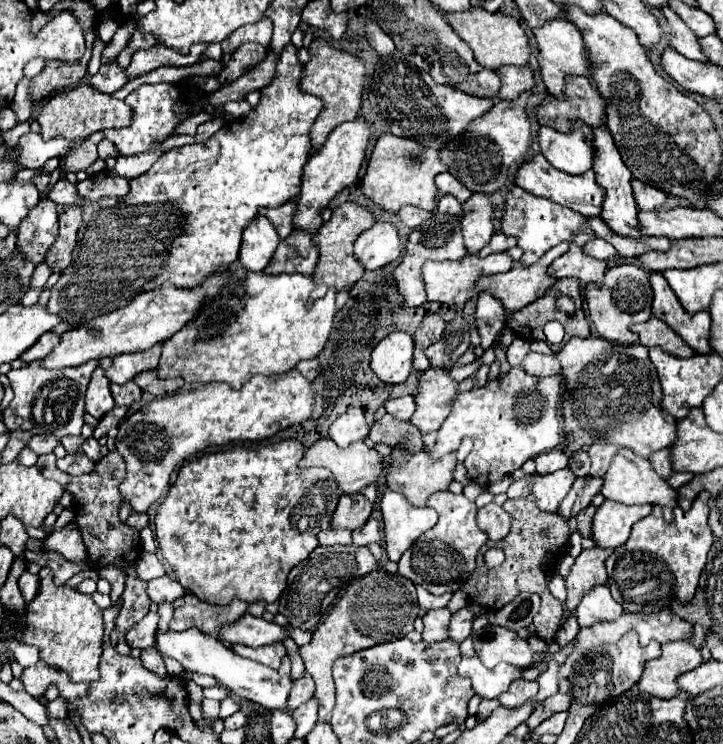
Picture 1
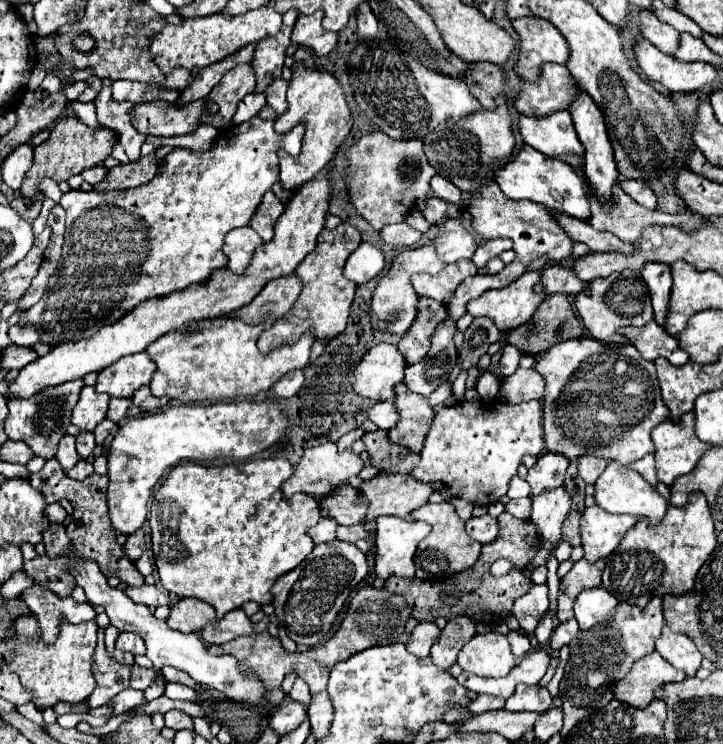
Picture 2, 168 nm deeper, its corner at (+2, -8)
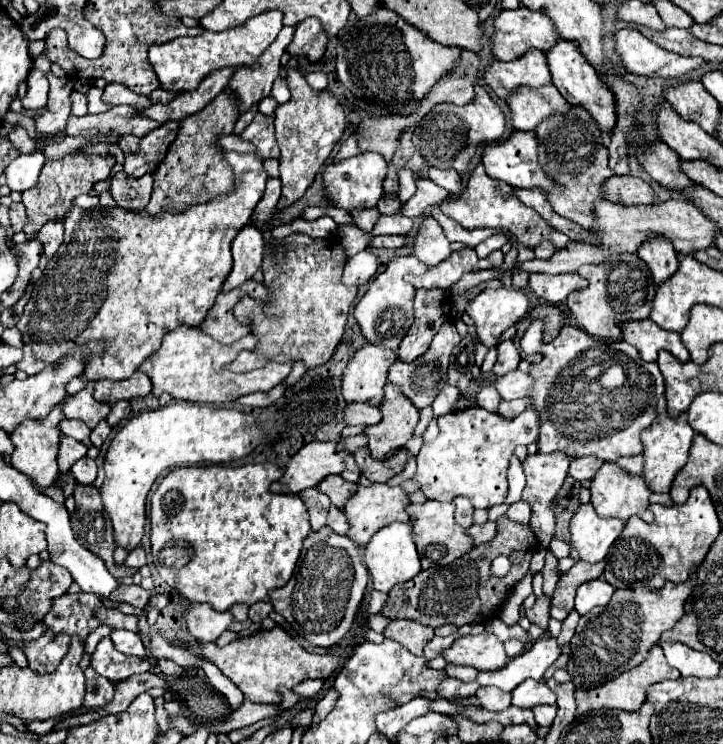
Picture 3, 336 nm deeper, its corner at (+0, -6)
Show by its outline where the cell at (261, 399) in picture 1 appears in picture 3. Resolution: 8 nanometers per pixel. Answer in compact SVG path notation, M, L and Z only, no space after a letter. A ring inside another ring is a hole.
M171 403L165 407L159 407L155 411L143 411L135 415L127 425L115 435L111 441L107 455L105 455L105 483L101 485L99 493L103 499L103 509L111 517L113 523L113 537L115 545L123 547L125 551L133 551L141 545L143 527L145 527L145 501L151 485L161 475L161 471L167 471L171 467L189 467L197 463L229 463L235 459L241 459L249 455L261 441L261 427L255 425L255 419L247 413L235 411L235 409L215 409L209 405L197 405L197 403Z

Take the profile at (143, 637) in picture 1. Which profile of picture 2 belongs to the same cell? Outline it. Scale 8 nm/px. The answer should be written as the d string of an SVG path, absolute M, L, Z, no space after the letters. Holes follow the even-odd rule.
M121 633L115 641L115 647L121 649L121 651L129 651L133 655L143 655L145 653L145 645L141 643L141 637L133 635L133 633Z

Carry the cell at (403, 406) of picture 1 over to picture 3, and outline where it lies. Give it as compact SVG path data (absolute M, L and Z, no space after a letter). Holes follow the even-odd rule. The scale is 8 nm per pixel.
M351 403L343 409L345 425L375 425L381 421L379 407L363 405L363 403Z

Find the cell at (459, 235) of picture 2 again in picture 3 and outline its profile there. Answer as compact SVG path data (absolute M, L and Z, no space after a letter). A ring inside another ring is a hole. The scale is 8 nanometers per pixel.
M423 217L413 245L413 255L419 257L427 267L441 263L451 255L451 243L447 241L441 225L433 217Z

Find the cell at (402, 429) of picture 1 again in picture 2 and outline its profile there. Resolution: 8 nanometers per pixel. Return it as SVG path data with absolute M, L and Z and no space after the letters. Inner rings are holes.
M377 429L373 433L363 435L363 443L371 457L371 463L381 471L389 473L411 473L419 463L419 455L409 451L409 447L397 445L389 439L387 431Z

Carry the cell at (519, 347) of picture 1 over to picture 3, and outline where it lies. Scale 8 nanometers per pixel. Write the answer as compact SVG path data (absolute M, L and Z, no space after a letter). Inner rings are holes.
M501 341L497 345L497 363L493 367L495 377L501 377L501 375L517 369L519 361L521 361L521 353L517 351L515 343L513 341Z

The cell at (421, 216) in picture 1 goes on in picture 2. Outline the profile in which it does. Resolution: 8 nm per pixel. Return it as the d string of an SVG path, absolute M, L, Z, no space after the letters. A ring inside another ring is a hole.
M405 221L403 223L393 223L393 225L385 225L381 229L381 237L387 241L387 243L393 243L393 245L405 245L405 247L411 247L415 243L421 241L421 231L409 227Z

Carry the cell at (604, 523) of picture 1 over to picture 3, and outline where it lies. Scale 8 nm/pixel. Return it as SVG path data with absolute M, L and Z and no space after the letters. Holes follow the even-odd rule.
M591 503L579 505L569 523L571 545L577 549L579 559L587 563L603 561L609 547L623 531L623 525L625 521L621 519L599 517Z

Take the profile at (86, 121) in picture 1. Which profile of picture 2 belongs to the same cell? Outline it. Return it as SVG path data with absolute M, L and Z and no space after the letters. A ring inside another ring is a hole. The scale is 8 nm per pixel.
M77 117L59 119L53 125L53 129L51 129L49 139L35 147L35 155L33 155L33 165L29 169L29 177L21 185L23 197L29 203L39 193L37 183L39 183L41 177L51 177L53 181L67 181L71 175L77 175L83 169L95 167L97 163L101 163L105 157L111 155L111 149L113 149L115 143L117 143L117 135L115 135L113 129L107 129L107 127L91 129Z

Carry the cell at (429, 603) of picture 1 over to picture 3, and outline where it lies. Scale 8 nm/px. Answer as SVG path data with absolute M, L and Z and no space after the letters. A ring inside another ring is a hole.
M391 523L385 529L381 529L379 533L375 533L375 537L365 547L363 561L371 573L373 587L381 593L389 593L397 583L405 583L413 579L421 571L421 565L419 565L415 543L413 543L411 525L409 523Z

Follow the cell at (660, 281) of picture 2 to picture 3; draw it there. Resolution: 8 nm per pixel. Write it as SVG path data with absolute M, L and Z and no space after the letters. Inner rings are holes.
M653 235L647 241L641 243L641 247L637 249L639 257L649 265L651 275L655 279L655 283L663 283L663 279L669 279L675 271L677 271L677 253L671 245L671 241L667 241L661 235Z

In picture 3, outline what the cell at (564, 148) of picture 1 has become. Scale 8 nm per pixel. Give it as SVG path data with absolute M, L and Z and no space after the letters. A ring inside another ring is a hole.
M543 85L539 89L521 87L509 95L507 105L511 109L511 125L519 131L535 131L543 117L553 113L567 113L567 101L561 97L557 87Z

